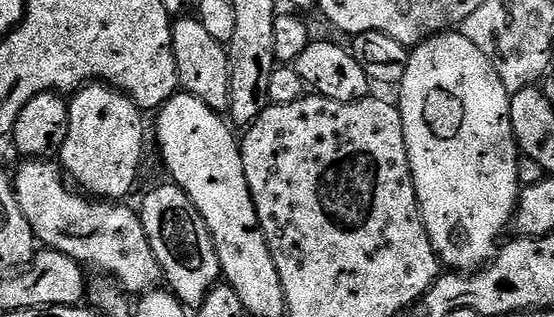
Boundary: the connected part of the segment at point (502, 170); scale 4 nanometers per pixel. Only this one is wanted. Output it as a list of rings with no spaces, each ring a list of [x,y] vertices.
[[[456,29],[432,35],[411,48],[398,91],[414,189],[436,255],[445,268],[456,273],[481,270],[495,259],[505,238],[504,230],[513,222],[522,190],[519,181],[521,154],[510,125],[512,96],[506,85],[502,85],[502,77],[498,77],[494,65],[490,65],[489,59],[475,47],[474,41],[466,41],[464,34]]]

